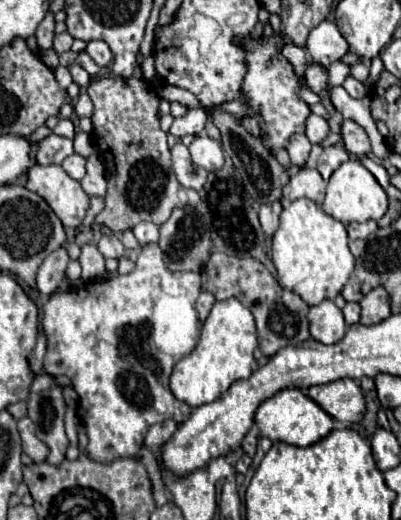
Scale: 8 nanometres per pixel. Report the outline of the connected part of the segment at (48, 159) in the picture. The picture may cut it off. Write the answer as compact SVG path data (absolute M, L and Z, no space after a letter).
M49 135L43 141L39 141L39 149L37 149L39 165L59 165L69 155L73 155L71 139L65 139L59 135Z

